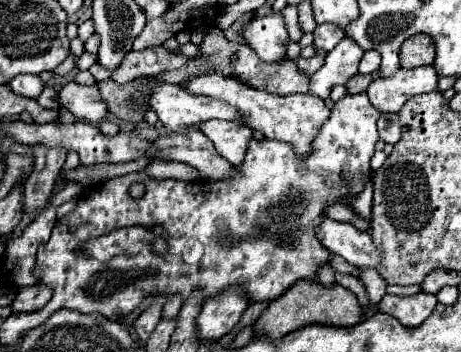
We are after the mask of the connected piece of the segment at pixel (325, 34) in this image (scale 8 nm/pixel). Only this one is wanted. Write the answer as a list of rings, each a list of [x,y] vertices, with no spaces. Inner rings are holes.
[[[319,24],[313,34],[315,34],[313,44],[323,52],[331,52],[345,38],[345,32],[335,24]]]

